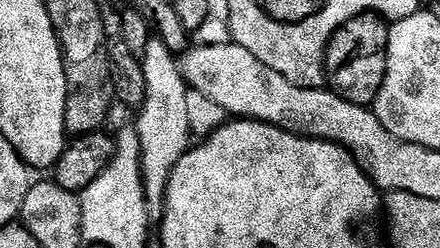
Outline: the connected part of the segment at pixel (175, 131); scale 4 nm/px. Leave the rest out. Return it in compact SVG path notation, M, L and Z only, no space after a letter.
M152 36L145 52L141 55L145 78L145 98L138 111L139 123L133 129L141 140L141 168L143 169L143 191L147 197L147 215L152 223L163 220L163 205L167 195L169 176L189 149L193 135L189 128L189 115L185 96L188 85L183 81L183 72L176 51Z

